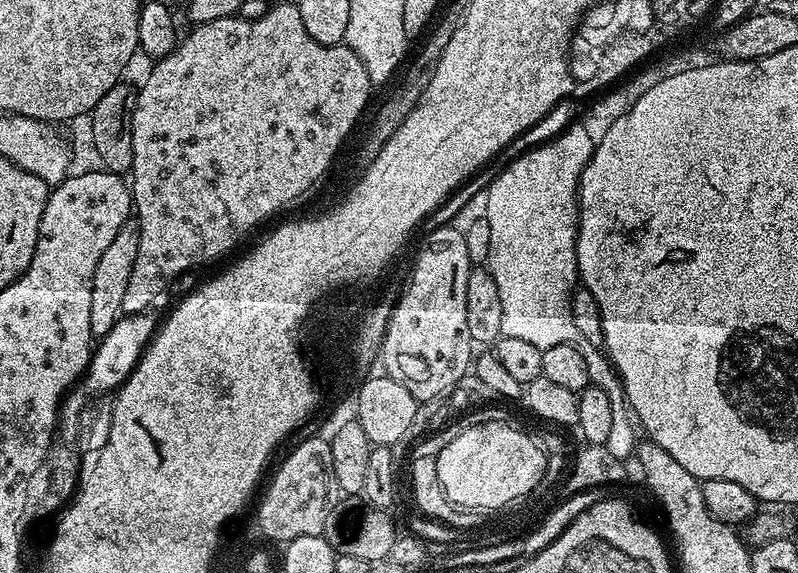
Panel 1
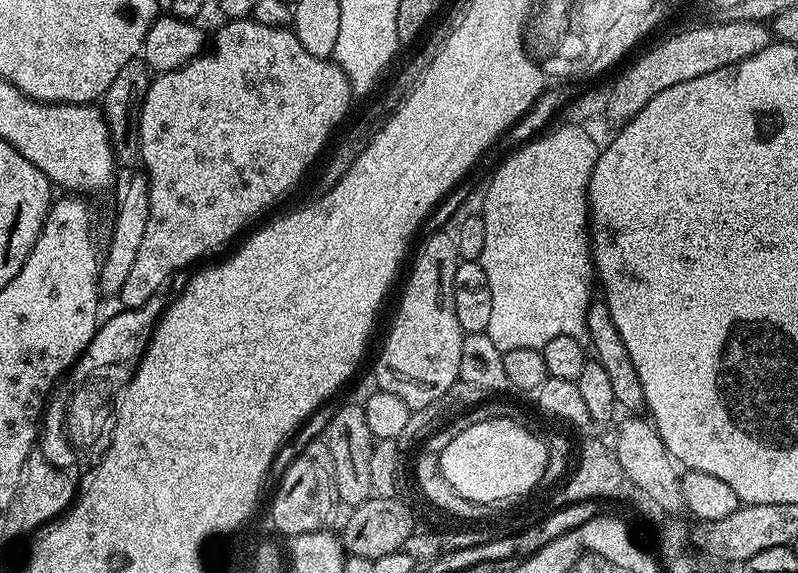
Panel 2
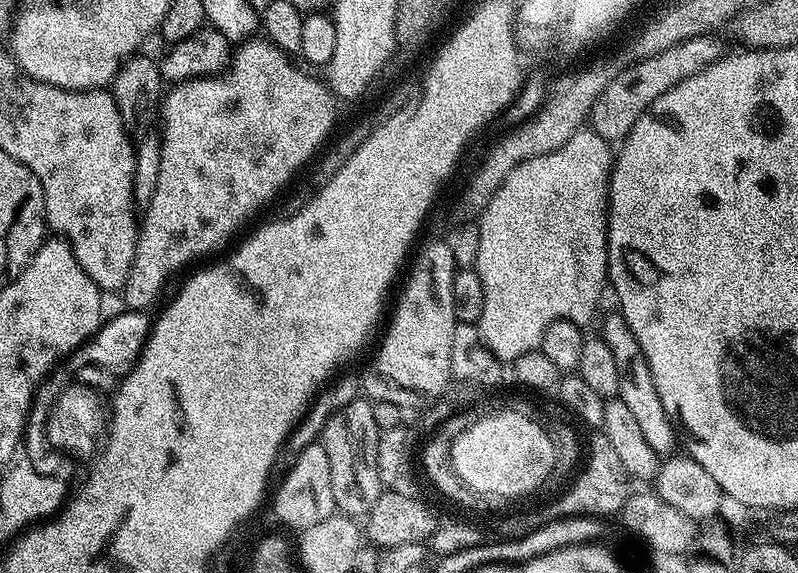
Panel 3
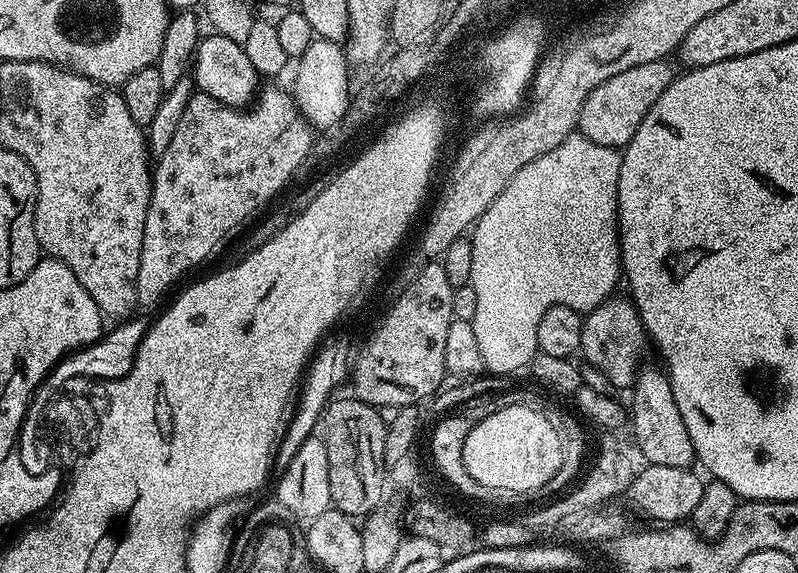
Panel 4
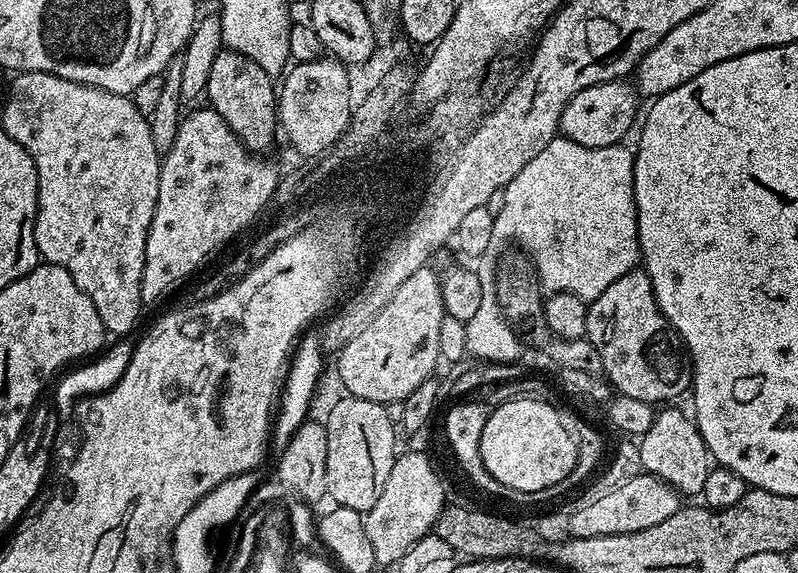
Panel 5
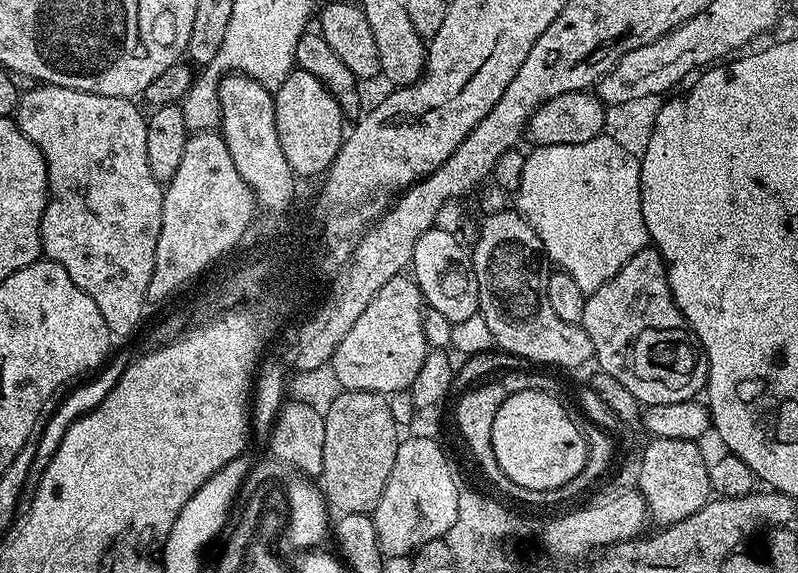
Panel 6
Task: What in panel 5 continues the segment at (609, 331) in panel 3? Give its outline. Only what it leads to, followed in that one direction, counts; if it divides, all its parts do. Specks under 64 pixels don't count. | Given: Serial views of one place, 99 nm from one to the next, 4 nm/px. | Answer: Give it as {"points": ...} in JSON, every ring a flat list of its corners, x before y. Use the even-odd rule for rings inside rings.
{"points":[[676,406,661,407,659,411,653,415,652,425,646,430,646,434,639,437,638,443,641,450,641,466,647,475,656,476,662,482,666,482,671,488,676,489,681,497,699,497,706,486,706,474,710,467,710,453,706,442,702,438,702,434,696,429,695,419,693,419,689,413,687,416,686,413,679,412,678,409,672,407]]}

